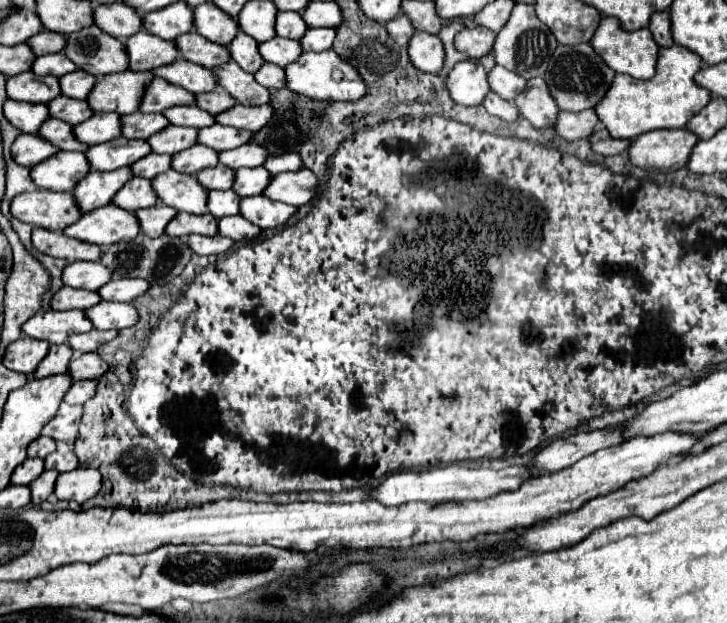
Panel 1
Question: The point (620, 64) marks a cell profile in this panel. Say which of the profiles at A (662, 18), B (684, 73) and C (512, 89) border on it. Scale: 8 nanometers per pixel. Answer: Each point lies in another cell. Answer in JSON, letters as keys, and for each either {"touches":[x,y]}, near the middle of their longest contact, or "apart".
{"A":{"touches":[652,37]},"B":{"touches":[639,78]},"C":"apart"}

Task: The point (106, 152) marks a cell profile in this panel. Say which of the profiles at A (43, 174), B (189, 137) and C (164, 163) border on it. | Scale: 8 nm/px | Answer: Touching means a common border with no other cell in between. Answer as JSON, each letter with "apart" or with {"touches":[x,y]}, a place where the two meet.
{"A":{"touches":[86,160]},"B":{"touches":[148,145]},"C":{"touches":[140,158]}}

